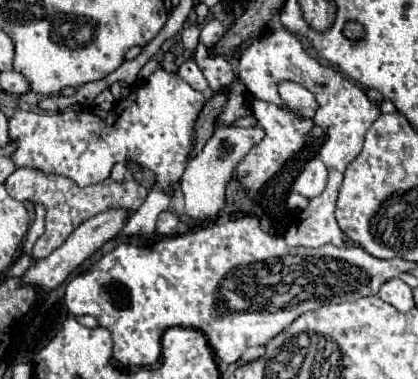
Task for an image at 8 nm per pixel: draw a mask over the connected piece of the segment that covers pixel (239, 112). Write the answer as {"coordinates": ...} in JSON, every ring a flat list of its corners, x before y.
{"coordinates":[[232,86,230,88,230,98,228,98,228,104,226,108,222,110,222,114,218,116,216,124,224,124,224,126,230,126,234,124,238,118,244,118,244,116,252,116,252,108,250,108,250,102,248,102,248,90,244,86]]}

